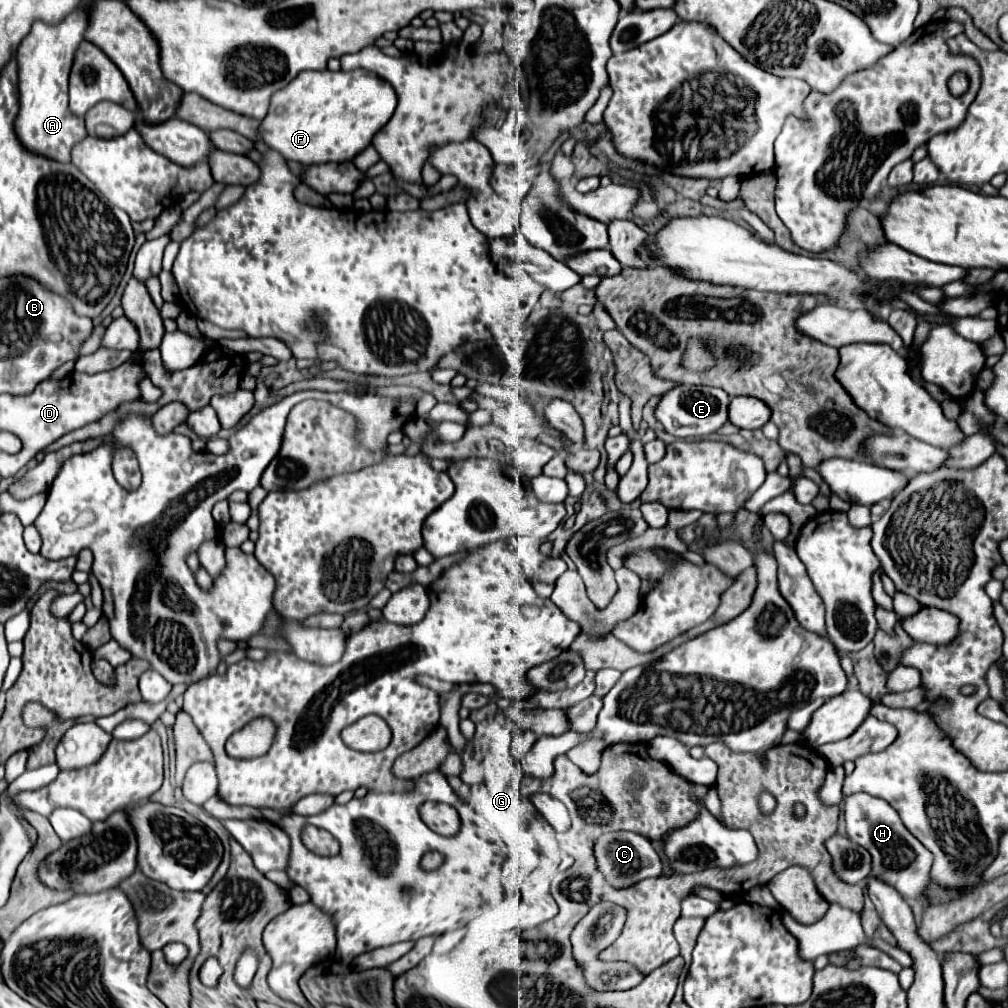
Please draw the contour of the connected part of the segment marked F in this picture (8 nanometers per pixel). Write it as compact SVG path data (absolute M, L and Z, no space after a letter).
M364 69L350 73L302 71L290 85L272 95L258 135L270 149L302 165L352 161L370 145L374 133L390 121L394 109L396 93L392 85Z

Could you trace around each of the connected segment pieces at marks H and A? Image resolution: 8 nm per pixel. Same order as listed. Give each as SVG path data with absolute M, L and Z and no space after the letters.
M854 793L844 797L842 817L846 821L848 839L872 855L872 875L890 883L904 897L924 901L926 883L930 879L932 853L904 827L898 813L884 799L866 793Z
M82 1L62 23L46 25L34 23L30 35L20 43L18 59L18 93L20 109L16 115L16 135L18 141L36 155L46 155L58 163L70 161L72 147L86 137L84 119L70 113L68 109L68 73L72 67L74 51L84 41L84 31L88 27L86 1Z

